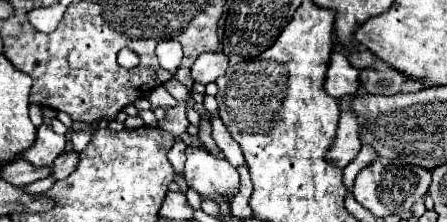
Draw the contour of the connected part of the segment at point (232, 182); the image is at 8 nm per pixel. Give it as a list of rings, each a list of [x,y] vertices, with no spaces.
[[[186,147],[184,177],[188,187],[214,201],[230,199],[238,191],[238,171],[226,161],[212,157],[202,147]]]

